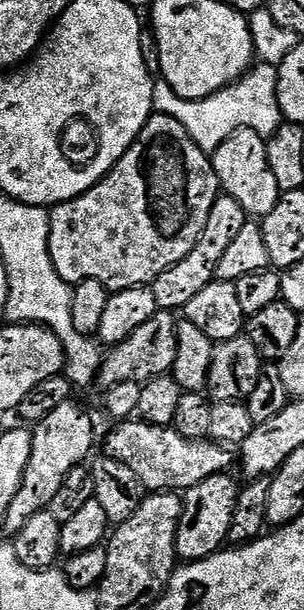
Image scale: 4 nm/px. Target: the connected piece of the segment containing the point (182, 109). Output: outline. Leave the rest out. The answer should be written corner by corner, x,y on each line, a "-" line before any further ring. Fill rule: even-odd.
259,63
248,69
233,84
200,101
181,99
167,81
159,79
155,81
153,91
154,112
177,119
177,123
181,123
185,131
189,131
193,143
197,143
203,153
214,155
217,147
221,147
221,143
225,143
225,139
229,139
237,131
252,129
266,139
273,136
279,126
284,124
285,118
277,103
278,78
279,70
276,66

